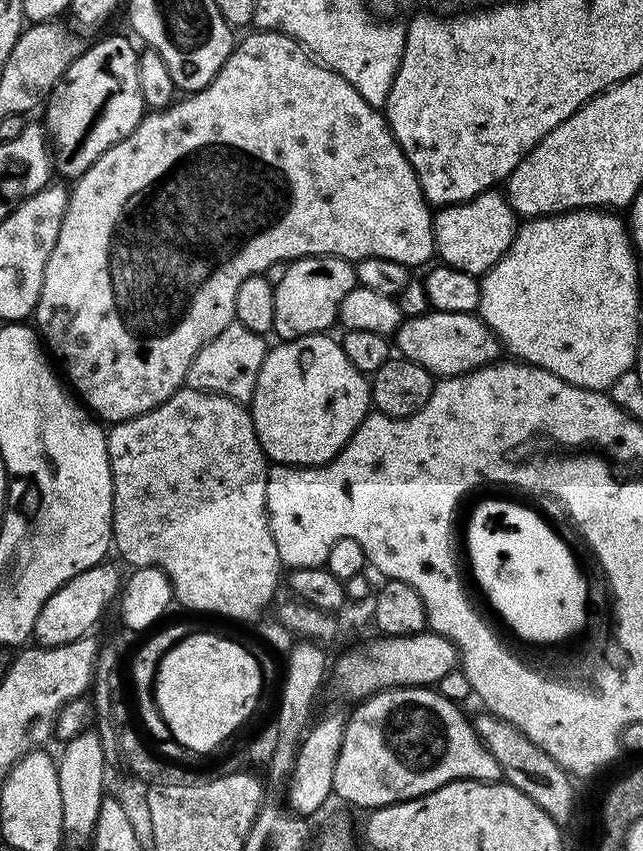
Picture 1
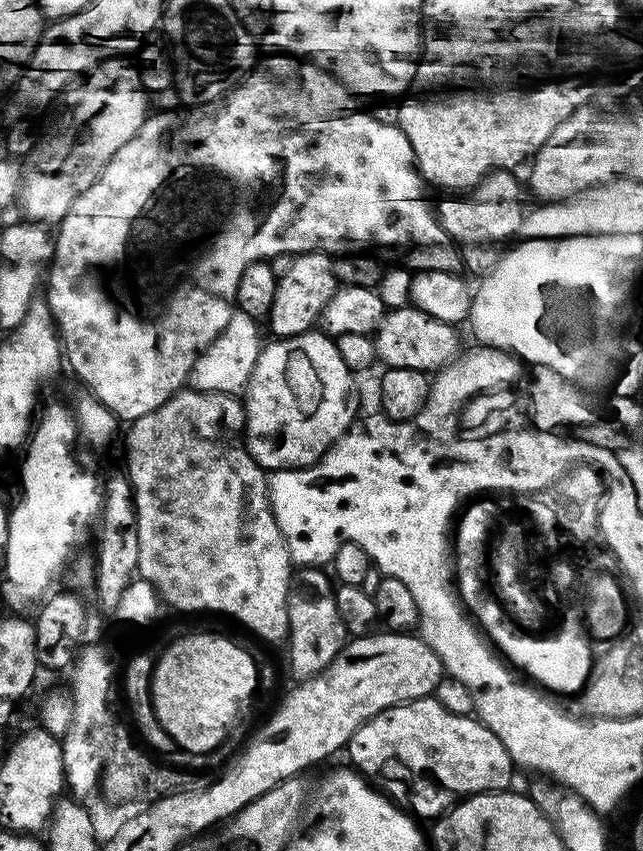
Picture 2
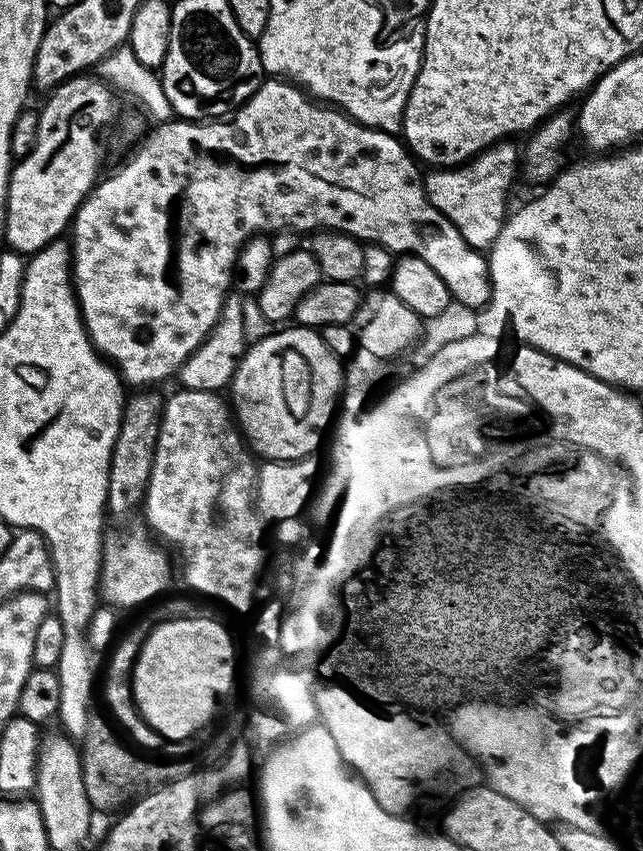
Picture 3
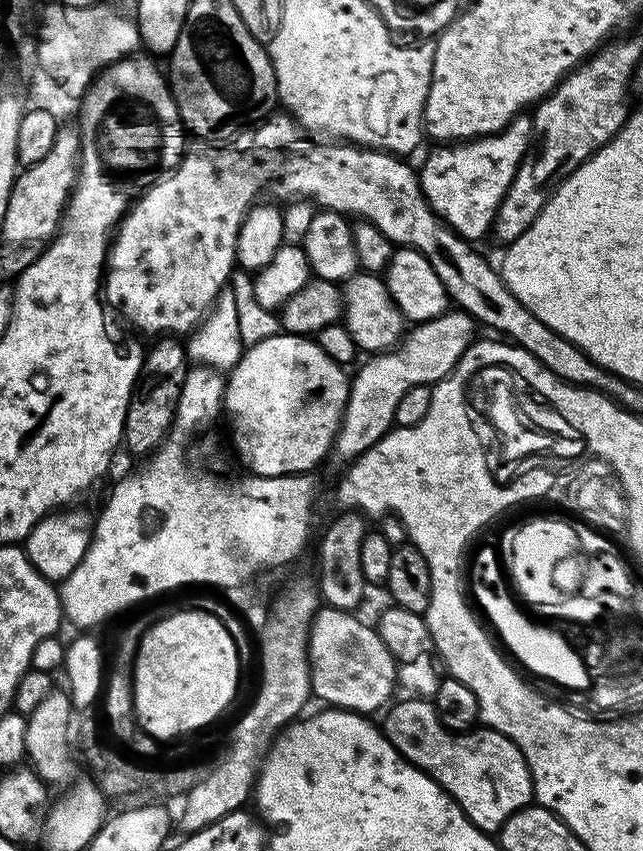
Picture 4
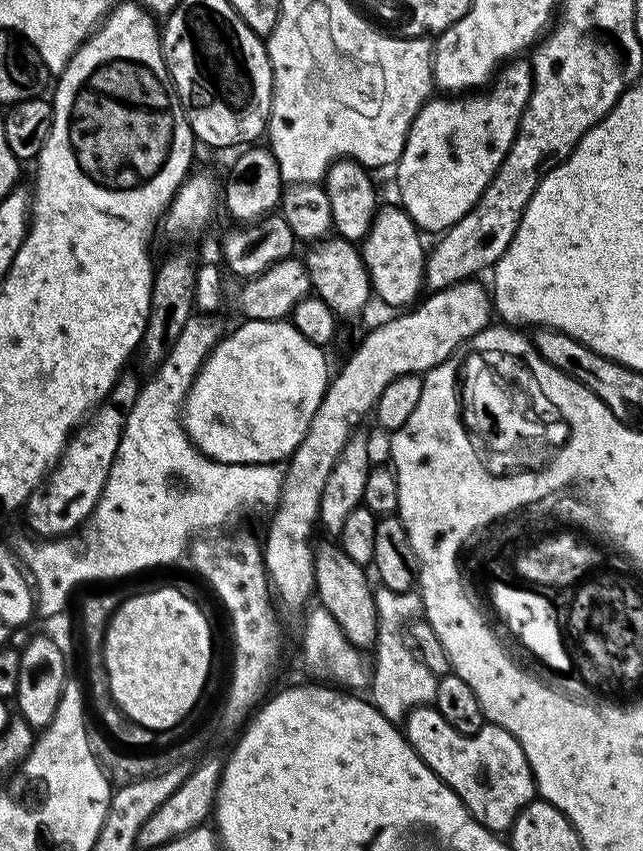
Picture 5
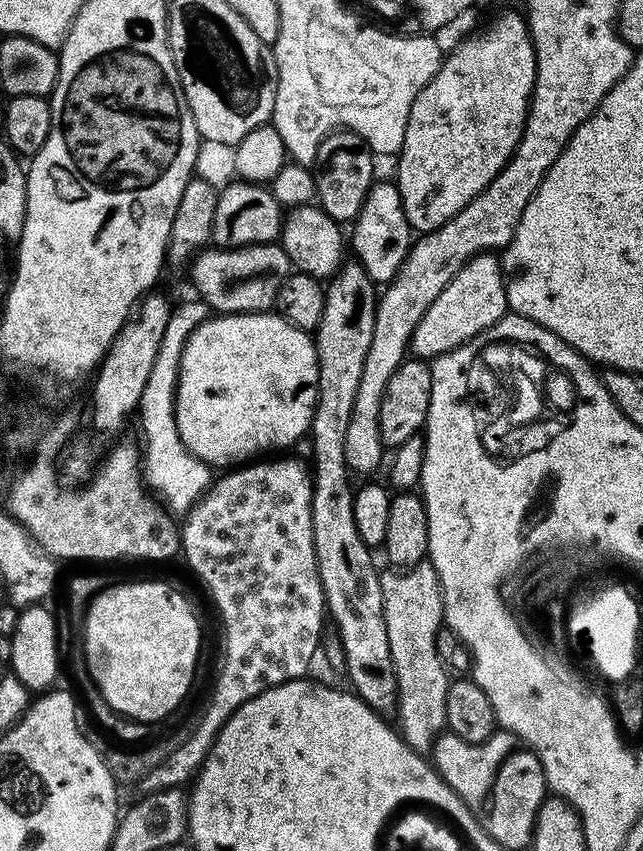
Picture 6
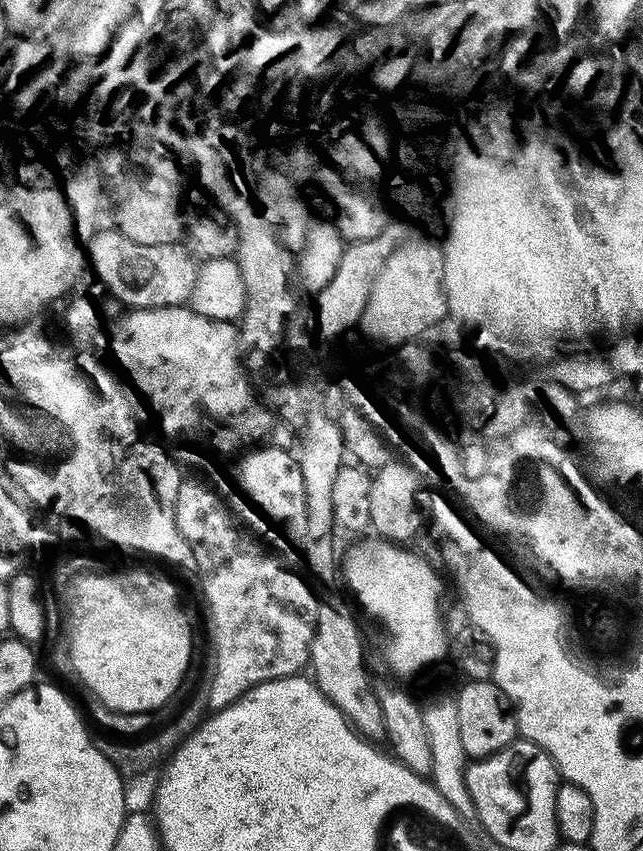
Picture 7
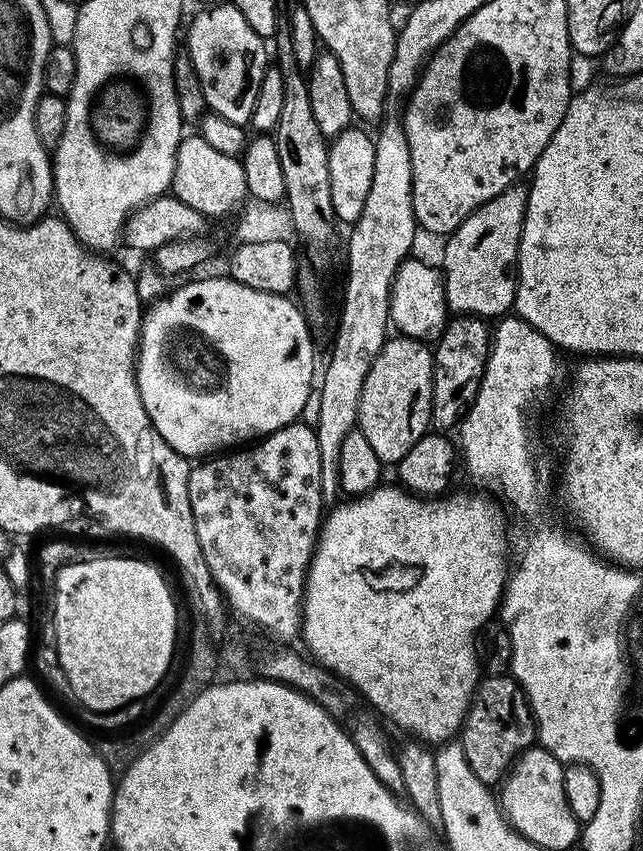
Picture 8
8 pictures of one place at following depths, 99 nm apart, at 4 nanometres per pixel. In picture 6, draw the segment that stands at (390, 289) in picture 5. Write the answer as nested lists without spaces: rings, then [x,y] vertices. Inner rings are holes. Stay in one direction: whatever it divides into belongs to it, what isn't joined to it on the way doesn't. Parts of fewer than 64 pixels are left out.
[[[391,181],[373,183],[370,187],[361,211],[353,221],[352,240],[350,236],[350,248],[353,248],[357,261],[363,266],[367,274],[376,284],[387,284],[396,276],[397,270],[401,268],[402,262],[408,256],[411,248],[412,231],[405,218],[405,212],[402,210],[401,196],[398,187]]]

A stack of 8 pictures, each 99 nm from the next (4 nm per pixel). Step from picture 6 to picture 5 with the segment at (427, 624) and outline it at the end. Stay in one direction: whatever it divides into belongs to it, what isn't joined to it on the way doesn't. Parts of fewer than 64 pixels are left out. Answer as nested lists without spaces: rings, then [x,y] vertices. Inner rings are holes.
[[[383,586],[375,589],[376,617],[376,668],[370,672],[370,702],[391,724],[399,725],[407,720],[409,712],[415,708],[431,705],[436,699],[437,673],[432,673],[414,653],[408,649],[404,641],[404,624],[411,622],[422,612],[419,591],[395,592]]]

